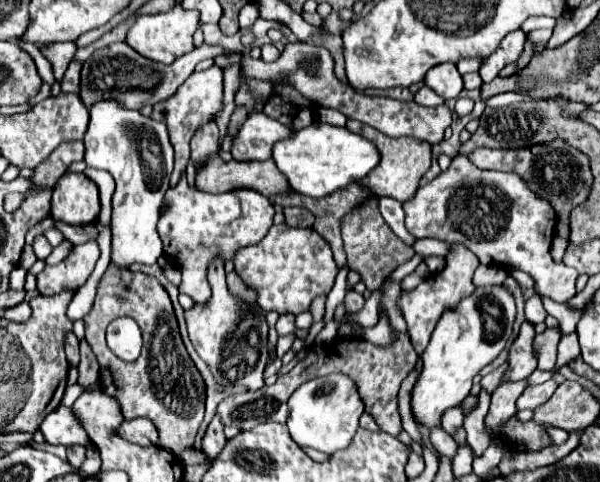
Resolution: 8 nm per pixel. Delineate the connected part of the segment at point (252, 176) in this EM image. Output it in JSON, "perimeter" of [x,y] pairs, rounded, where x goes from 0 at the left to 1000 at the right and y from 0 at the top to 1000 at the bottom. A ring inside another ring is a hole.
{"perimeter":[[[355,322],[355,330],[335,338],[335,346],[328,346],[325,355],[325,388],[332,396],[345,396],[345,400],[372,400],[372,396],[385,396],[395,388],[412,388],[412,392],[425,392],[445,409],[452,405],[475,405],[482,396],[478,371],[475,363],[468,363],[468,355],[462,355],[462,342],[455,338],[455,330],[445,334],[382,334],[375,338],[365,322]]]}

